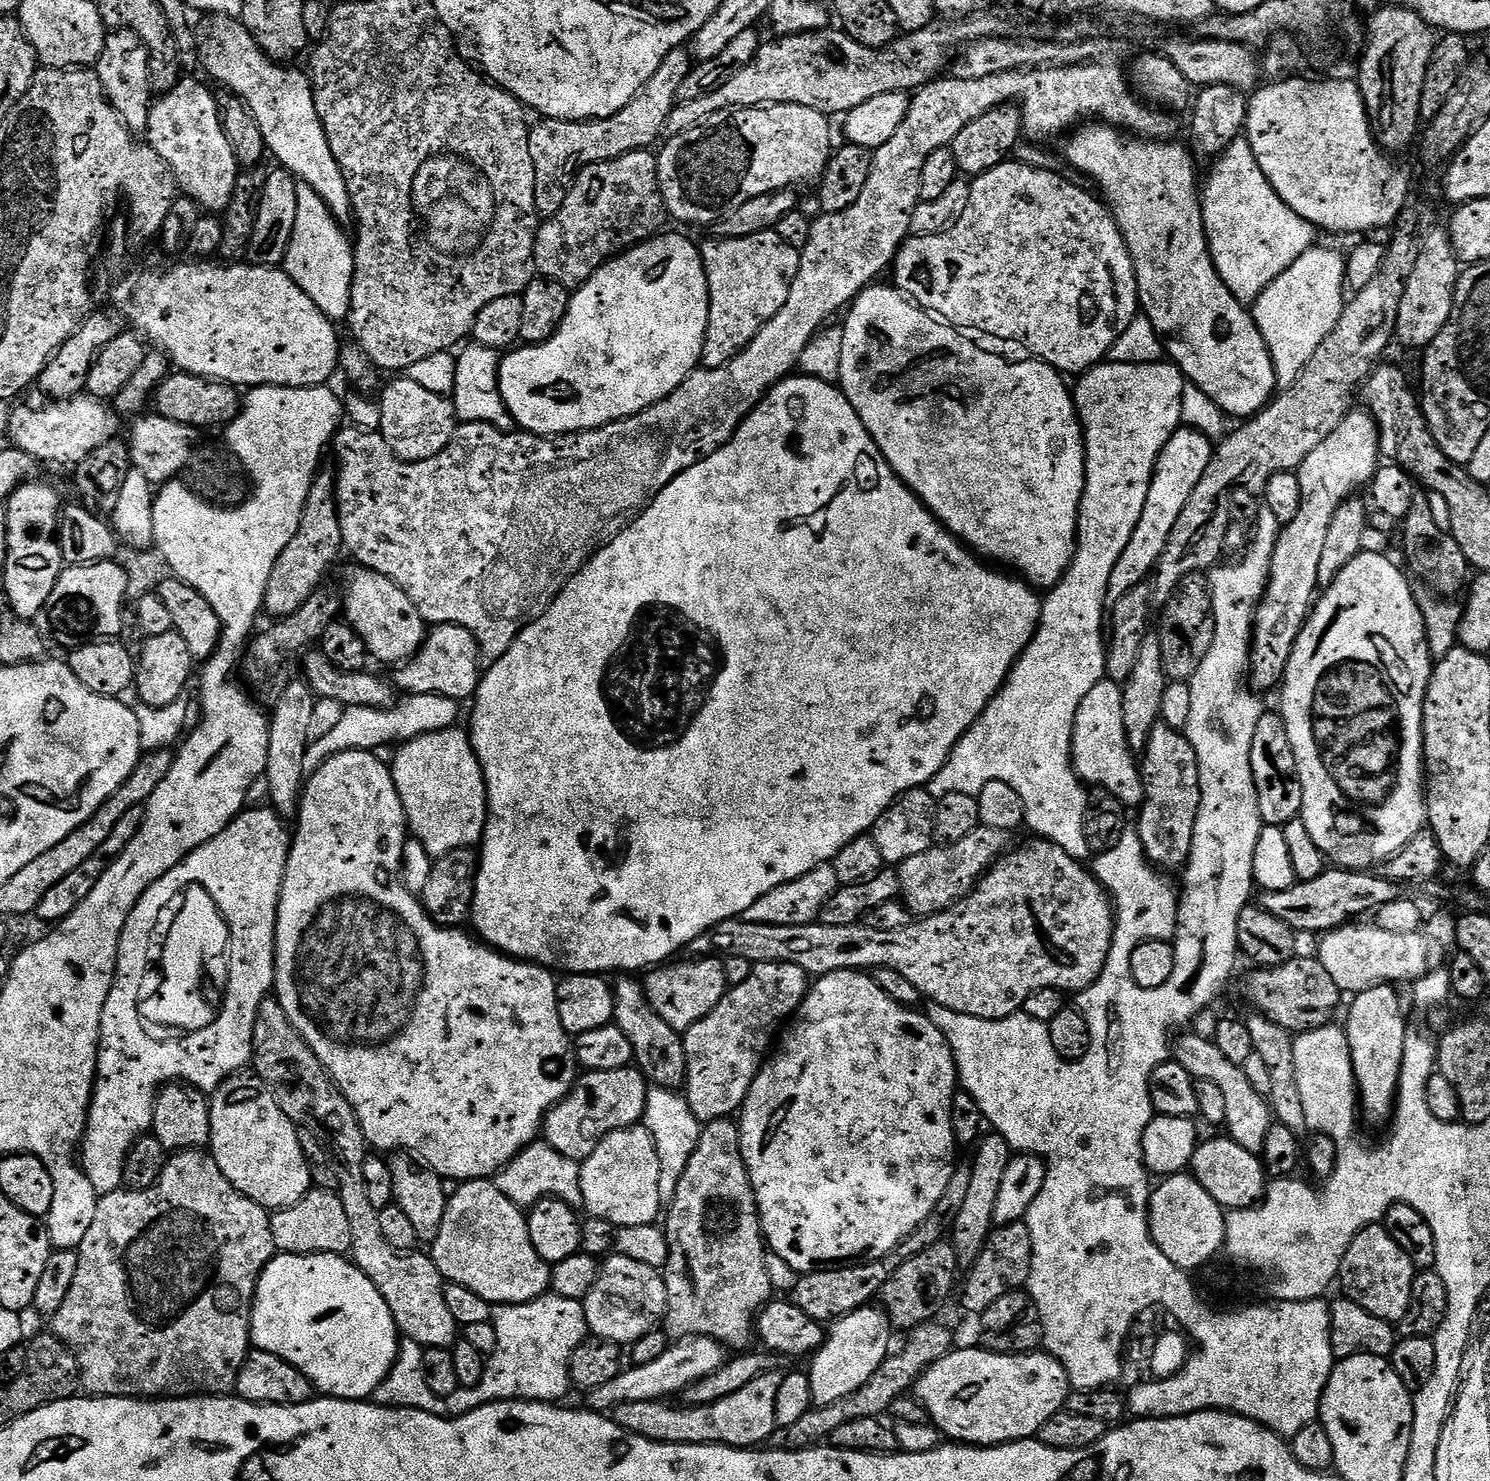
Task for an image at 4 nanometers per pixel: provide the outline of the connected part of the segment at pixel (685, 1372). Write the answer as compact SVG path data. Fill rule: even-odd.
M688 1336L685 1340L675 1341L662 1358L654 1362L646 1362L635 1366L625 1367L610 1382L598 1386L594 1391L587 1393L587 1407L591 1411L601 1414L608 1414L615 1410L620 1404L630 1402L646 1402L647 1400L663 1401L665 1398L672 1398L675 1394L683 1393L694 1382L714 1374L725 1364L726 1349L724 1345L716 1340L710 1340L706 1336Z

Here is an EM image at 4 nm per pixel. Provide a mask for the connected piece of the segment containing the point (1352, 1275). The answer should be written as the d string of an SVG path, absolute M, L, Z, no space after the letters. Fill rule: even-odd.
M1383 1223L1372 1224L1358 1233L1354 1242L1350 1242L1342 1258L1338 1288L1344 1291L1341 1293L1347 1299L1362 1306L1362 1310L1374 1314L1374 1318L1382 1318L1387 1324L1399 1326L1402 1318L1406 1318L1406 1309L1410 1307L1410 1286L1414 1286L1417 1271L1406 1250L1390 1238Z

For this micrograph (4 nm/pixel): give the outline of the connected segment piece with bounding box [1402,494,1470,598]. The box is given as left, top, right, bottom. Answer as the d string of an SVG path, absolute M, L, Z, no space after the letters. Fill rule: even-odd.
M1418 494L1414 498L1410 514L1402 522L1402 528L1404 528L1404 556L1408 559L1407 571L1413 577L1416 575L1423 587L1441 597L1454 597L1452 595L1460 587L1461 589L1465 587L1469 579L1470 565L1466 562L1462 550L1458 550L1458 542L1454 542L1451 532L1441 521L1440 524L1436 521L1436 516L1432 513L1432 504L1424 494ZM1464 579L1466 579L1465 584Z

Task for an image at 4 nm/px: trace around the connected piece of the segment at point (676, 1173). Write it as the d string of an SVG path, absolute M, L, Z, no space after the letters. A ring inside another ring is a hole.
M649 1087L646 1098L646 1110L642 1121L650 1138L654 1138L654 1146L658 1154L658 1198L661 1205L674 1202L674 1194L678 1190L678 1182L686 1170L686 1162L694 1154L700 1141L702 1121L690 1110L687 1099L671 1088Z

